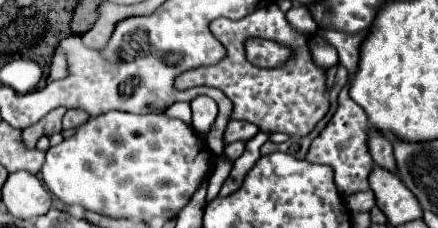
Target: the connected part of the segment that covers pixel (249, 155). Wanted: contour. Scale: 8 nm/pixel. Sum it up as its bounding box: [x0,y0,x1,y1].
[219,132,271,196]

